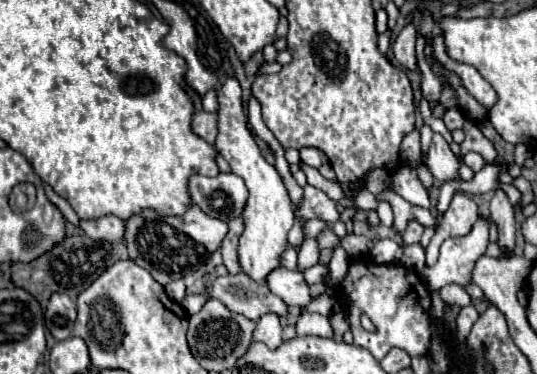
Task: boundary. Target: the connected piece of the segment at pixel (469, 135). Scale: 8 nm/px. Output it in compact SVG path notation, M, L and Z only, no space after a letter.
M465 119L463 133L465 133L465 141L461 143L461 155L469 153L469 151L477 151L477 153L483 155L483 159L485 159L489 165L499 163L499 161L497 161L499 155L497 155L493 143L491 143L483 133L481 133L481 129L479 129L473 121Z

